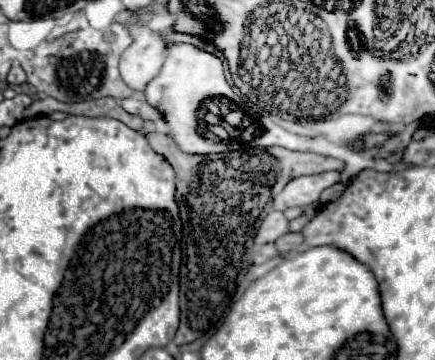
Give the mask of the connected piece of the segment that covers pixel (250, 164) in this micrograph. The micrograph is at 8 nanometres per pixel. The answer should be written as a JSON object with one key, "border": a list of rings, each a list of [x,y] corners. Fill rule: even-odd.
{"border":[[[150,132],[146,134],[148,144],[156,154],[162,154],[168,164],[176,172],[176,204],[180,208],[180,220],[182,220],[182,266],[180,266],[180,328],[174,336],[176,344],[188,344],[194,342],[196,338],[204,336],[206,332],[214,330],[230,306],[234,304],[236,296],[240,296],[240,288],[244,282],[244,270],[250,266],[246,260],[246,252],[252,246],[252,238],[256,230],[260,228],[260,222],[270,210],[262,210],[264,206],[260,204],[260,196],[266,192],[270,198],[274,198],[276,188],[278,192],[296,176],[306,176],[306,174],[322,174],[322,172],[342,172],[344,162],[312,152],[292,152],[280,146],[270,146],[268,150],[234,150],[234,152],[224,152],[224,154],[208,154],[208,156],[192,156],[184,154],[178,150],[174,140],[166,134],[156,134]],[[272,156],[276,158],[276,182],[272,186]]]}

